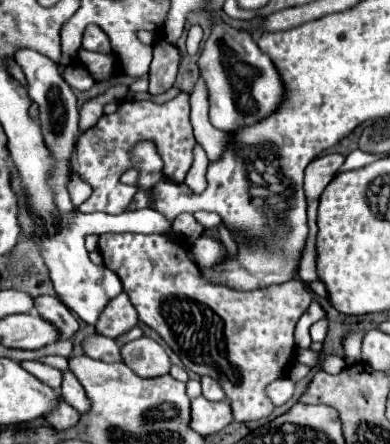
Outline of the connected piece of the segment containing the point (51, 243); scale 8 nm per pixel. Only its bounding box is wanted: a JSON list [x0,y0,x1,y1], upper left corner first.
[39,208,167,326]

